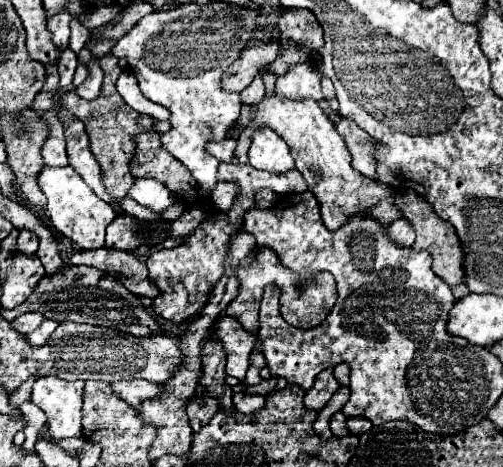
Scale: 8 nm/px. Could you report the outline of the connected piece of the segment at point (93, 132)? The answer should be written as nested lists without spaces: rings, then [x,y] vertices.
[[[107,54],[101,58],[101,68],[105,72],[105,80],[103,80],[103,88],[101,94],[95,100],[83,100],[79,94],[75,94],[73,90],[63,92],[61,96],[61,104],[79,120],[83,120],[89,142],[91,142],[91,152],[97,158],[99,166],[101,166],[101,176],[103,176],[103,186],[105,190],[117,200],[121,202],[129,188],[135,182],[135,176],[131,174],[131,160],[135,156],[135,136],[141,132],[152,131],[155,126],[155,118],[147,116],[147,114],[139,114],[135,110],[131,110],[127,104],[123,104],[123,98],[119,96],[115,82],[121,74],[121,70],[117,68],[117,58]]]

